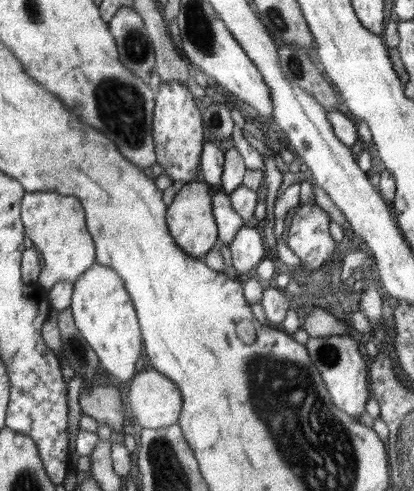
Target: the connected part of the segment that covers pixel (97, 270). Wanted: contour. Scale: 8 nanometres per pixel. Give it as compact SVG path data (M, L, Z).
M94 261L94 265L73 284L69 311L75 327L95 352L102 367L122 383L130 381L136 373L136 362L142 356L143 342L135 308L120 275Z

